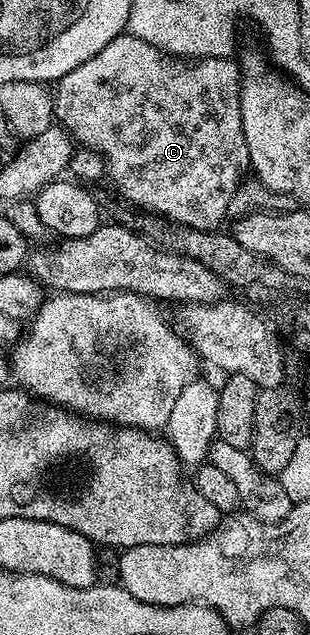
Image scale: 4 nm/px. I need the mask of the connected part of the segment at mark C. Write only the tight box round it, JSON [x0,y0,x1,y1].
[53,34,249,232]

